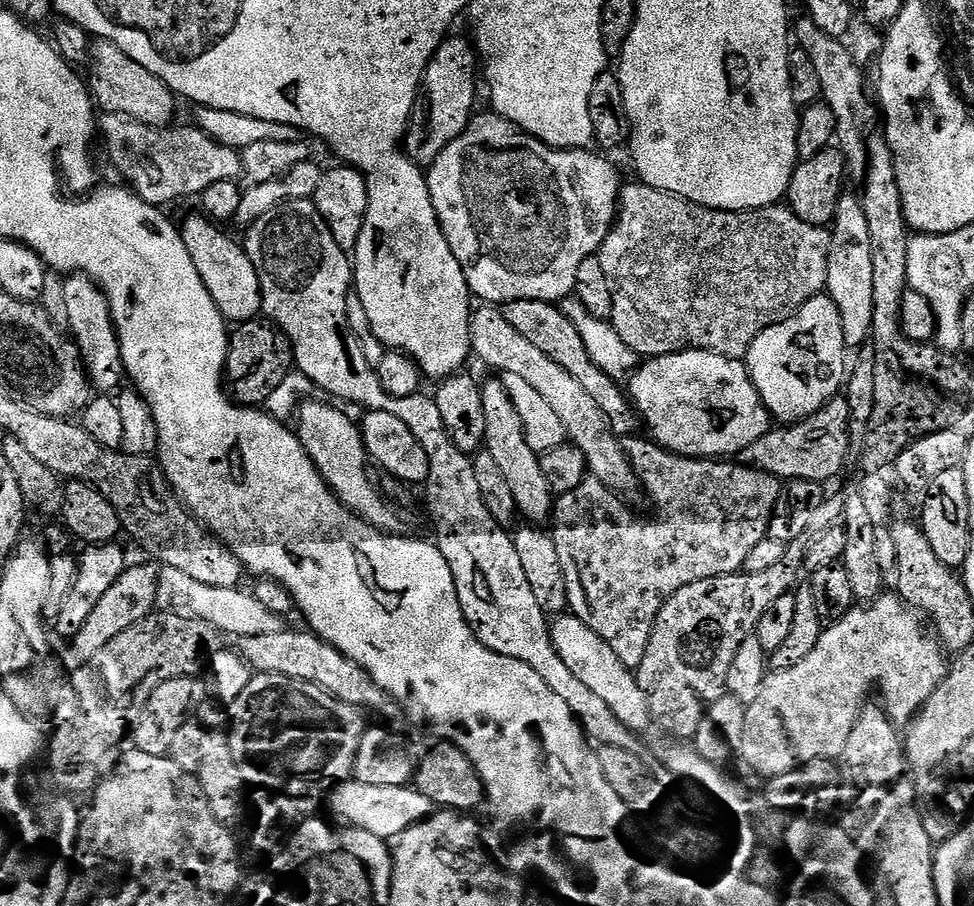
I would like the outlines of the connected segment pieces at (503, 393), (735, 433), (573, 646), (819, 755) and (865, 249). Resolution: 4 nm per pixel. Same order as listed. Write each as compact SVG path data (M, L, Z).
M503 379L484 380L482 384L482 407L486 410L486 438L484 443L487 451L498 458L498 467L506 473L510 481L510 490L514 493L516 511L525 521L537 526L549 523L554 512L554 494L546 482L546 474L542 474L540 456L530 450L530 442L526 442L526 430L522 426L522 418L510 400Z
M689 350L672 352L668 356L653 356L645 359L631 373L626 391L638 413L639 419L648 423L651 439L679 456L697 458L732 458L743 453L758 438L762 438L773 427L774 420L767 406L760 400L758 390L748 373L744 360L732 360L717 352Z
M561 614L551 621L552 641L558 654L562 654L566 666L570 666L570 670L586 686L590 686L590 690L594 690L594 694L598 694L598 698L602 698L602 702L610 706L610 710L614 710L614 714L623 724L633 730L640 730L650 720L650 713L648 699L636 680L635 671L626 667L622 658L618 658L618 654L610 650L608 643L583 618L572 615Z
M885 591L863 606L853 606L842 619L831 621L818 638L818 646L814 646L798 666L769 671L762 686L758 686L758 698L754 698L744 710L744 733L739 746L739 751L744 752L745 762L758 775L771 778L815 760L839 758L842 750L846 750L858 714L869 703L871 696L868 695L876 687L880 687L883 703L900 726L907 725L930 694L938 690L950 667L949 657L944 657L945 645L937 639L921 613L907 604L903 596L892 592Z
M841 195L836 218L830 225L832 241L828 251L828 287L826 294L838 306L842 318L844 343L856 350L869 343L874 322L873 249L870 246L870 229L866 210L860 205L859 195Z

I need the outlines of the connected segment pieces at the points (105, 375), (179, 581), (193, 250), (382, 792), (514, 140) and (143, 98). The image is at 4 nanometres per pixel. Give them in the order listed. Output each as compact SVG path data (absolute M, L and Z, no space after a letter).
M83 274L69 275L65 288L67 309L70 313L70 336L75 340L76 347L80 349L80 356L84 359L84 371L87 372L97 393L115 393L125 383L126 373L120 339L112 321L108 299L100 287Z
M164 568L158 582L156 607L160 610L171 610L182 618L205 620L225 637L239 638L257 636L258 634L282 634L286 630L285 617L274 614L269 607L262 606L262 602L251 591L240 591L239 587L205 586L202 582L194 582L194 578L182 574L182 570Z
M207 214L188 216L184 224L179 225L186 250L190 250L190 258L194 258L194 266L198 266L198 274L202 274L202 280L225 320L243 322L257 319L262 312L258 270L254 262L250 262L243 243L239 239L231 240L220 228L223 227Z
M355 778L335 785L328 798L328 804L332 807L333 814L337 816L337 818L335 817L337 821L345 822L355 828L364 828L385 842L402 834L402 830L422 822L434 811L434 805L430 798L426 798L426 794L422 794L414 786L407 788L370 786L370 782L358 782Z
M488 110L485 111L485 116L480 116L480 114L473 115L472 121L466 126L466 130L462 134L458 134L458 138L454 138L454 142L450 142L450 146L446 146L446 150L442 150L442 154L438 154L438 158L435 162L427 169L426 175L428 177L428 189L430 190L430 198L434 202L434 210L436 211L436 217L438 222L442 226L444 231L444 237L446 242L450 246L450 250L454 254L454 258L458 258L458 266L462 266L462 274L466 278L468 283L469 293L477 301L483 302L488 306L503 306L509 304L514 300L547 300L549 302L564 302L567 296L571 297L576 290L576 279L578 278L578 266L582 266L582 262L586 262L588 256L594 256L599 253L602 242L610 234L612 225L615 224L618 215L618 209L620 206L620 190L622 187L622 179L620 180L620 172L607 160L604 155L599 151L592 152L588 148L555 148L550 146L546 142L542 142L538 138L532 136L528 132L523 132L516 124L510 123L506 118L496 115L495 112Z
M109 40L95 41L91 68L92 99L105 113L126 114L126 118L134 118L138 122L153 126L168 126L175 121L172 119L176 116L176 93L166 86L166 82L162 82L162 78L150 74L146 66L138 66L138 62L130 58L130 54L118 50L118 46L114 46Z

